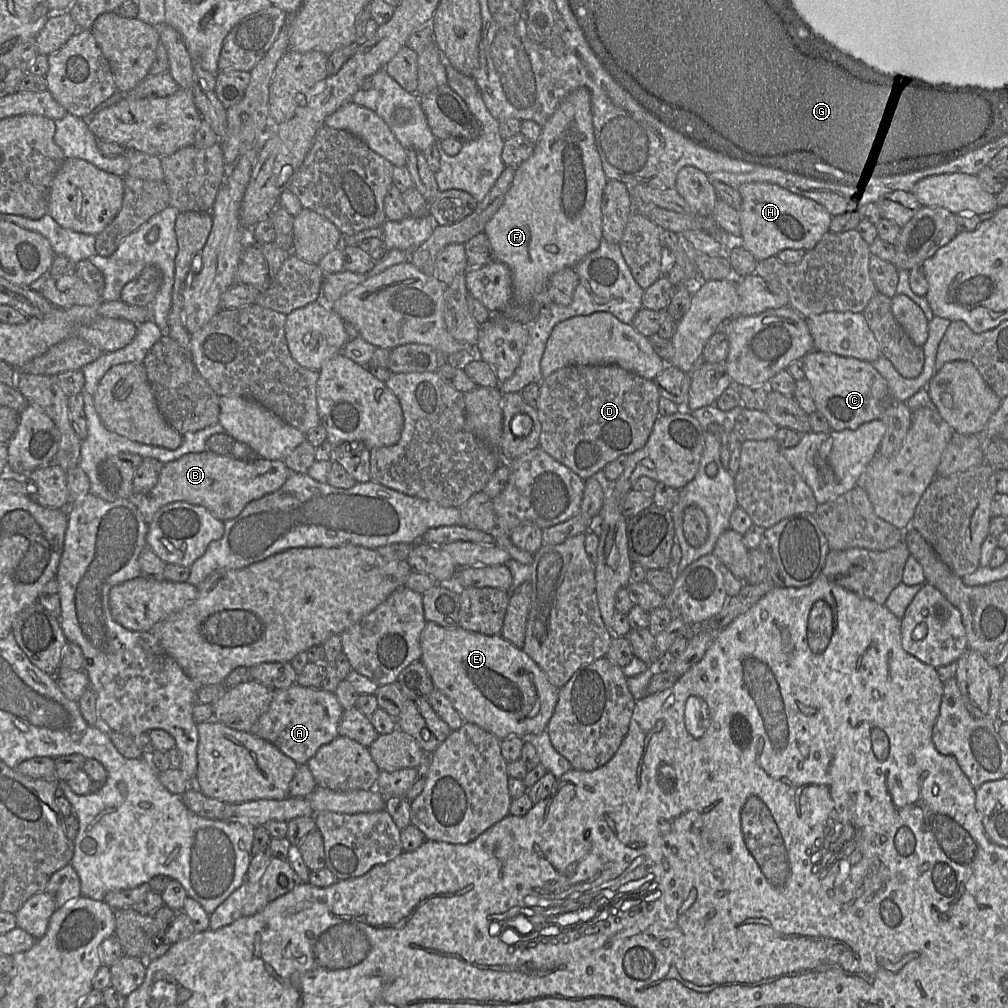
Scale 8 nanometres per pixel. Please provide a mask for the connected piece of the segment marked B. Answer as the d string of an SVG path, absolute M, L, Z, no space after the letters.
M211 451L190 453L164 464L156 485L143 494L135 494L135 502L146 523L160 508L178 501L203 506L217 519L227 521L238 516L250 502L277 491L290 473L283 460L244 461Z

